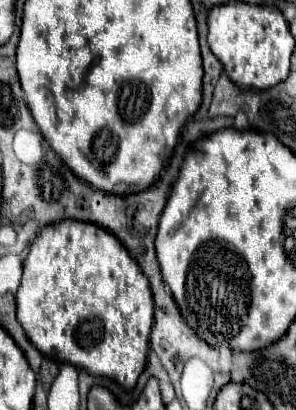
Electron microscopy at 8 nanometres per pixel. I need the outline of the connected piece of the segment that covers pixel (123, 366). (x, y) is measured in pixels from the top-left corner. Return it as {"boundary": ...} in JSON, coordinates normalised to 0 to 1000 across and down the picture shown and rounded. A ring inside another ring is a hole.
{"boundary":[[[209,537],[149,551],[108,590],[81,634],[81,668],[54,712],[61,785],[88,805],[88,820],[142,863],[196,883],[250,883],[264,898],[324,917],[392,927],[419,946],[453,946],[466,917],[493,888],[500,815],[514,800],[520,741],[500,678],[473,649],[439,629],[432,610],[338,551],[270,537]]]}

